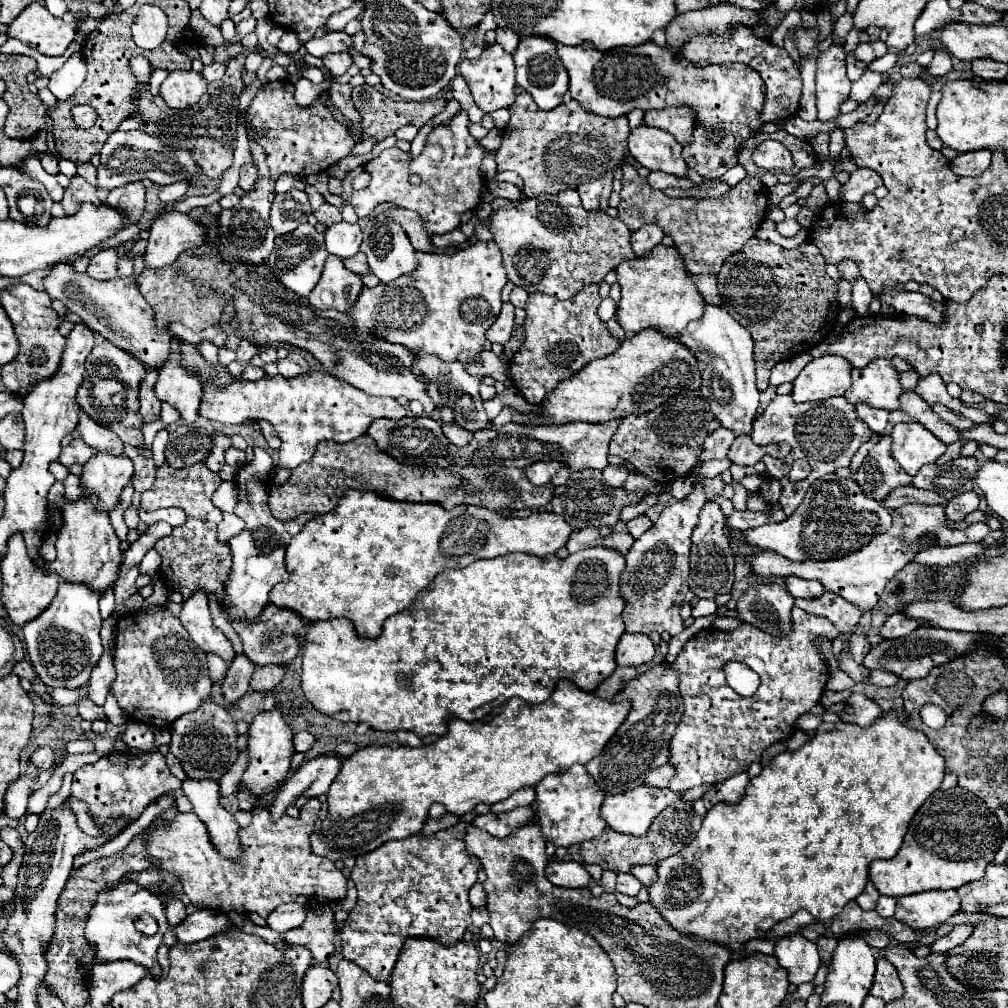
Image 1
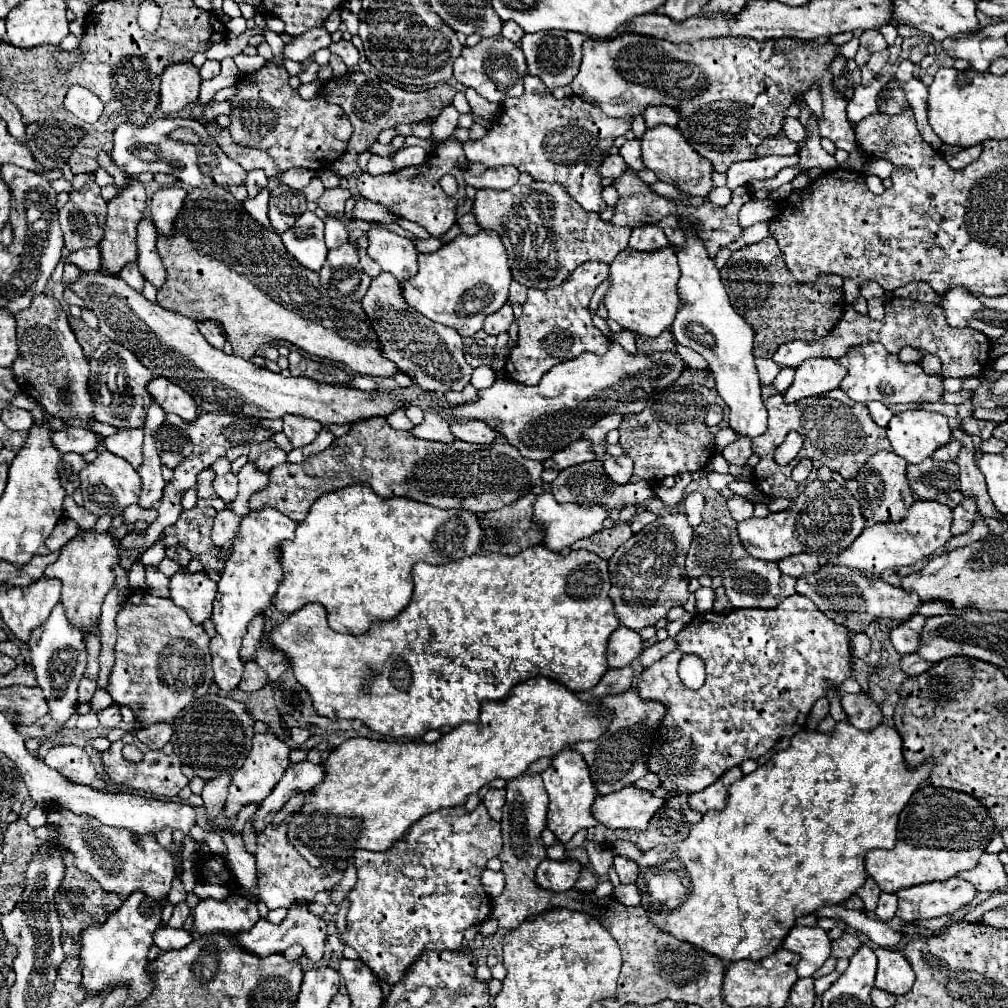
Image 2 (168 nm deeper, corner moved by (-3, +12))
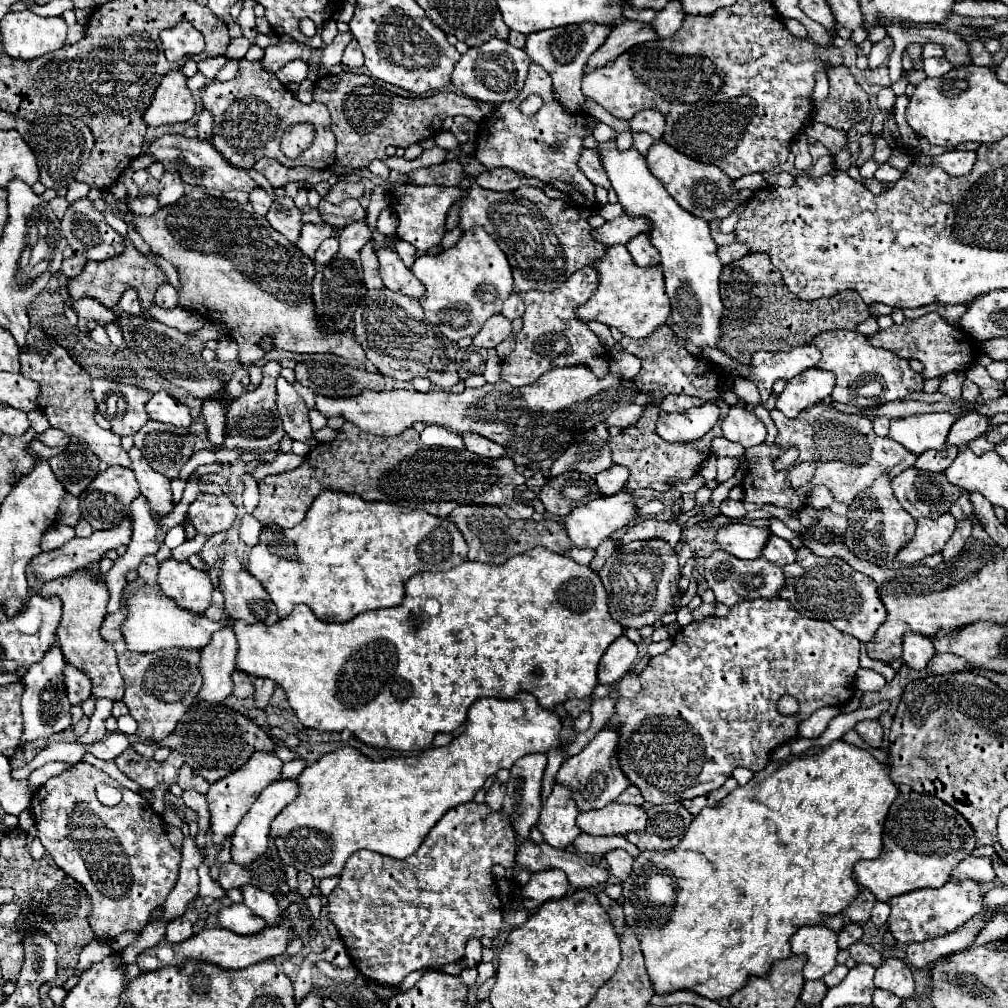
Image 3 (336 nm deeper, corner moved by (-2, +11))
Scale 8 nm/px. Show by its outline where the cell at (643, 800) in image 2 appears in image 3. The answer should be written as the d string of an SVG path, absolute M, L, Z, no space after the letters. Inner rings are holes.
M609 803L609 807L587 811L577 817L577 827L589 835L627 835L631 831L643 831L645 825L645 809L617 803Z

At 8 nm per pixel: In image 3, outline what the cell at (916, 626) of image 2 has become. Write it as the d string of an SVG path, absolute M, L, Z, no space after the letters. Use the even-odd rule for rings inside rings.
M917 633L905 637L903 659L909 669L915 669L915 671L927 669L929 661L935 657L935 653L937 651L935 651L931 639L925 639L923 635L917 635Z

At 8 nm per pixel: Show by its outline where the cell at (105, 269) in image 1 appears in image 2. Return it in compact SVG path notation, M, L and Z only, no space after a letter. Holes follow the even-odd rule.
M92 246L92 248L82 248L72 252L66 262L76 264L80 270L84 272L94 272L94 270L102 270L102 252L100 246Z

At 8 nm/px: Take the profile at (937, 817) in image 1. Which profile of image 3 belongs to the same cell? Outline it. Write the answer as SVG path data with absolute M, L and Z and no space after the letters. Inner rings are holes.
M897 785L897 789L899 795L887 813L883 827L881 855L871 861L859 861L853 867L855 881L869 889L877 901L889 901L891 897L915 889L937 889L945 885L953 867L975 849L969 823L965 823L965 819L953 811L953 807L933 799L931 795L917 795L907 785Z

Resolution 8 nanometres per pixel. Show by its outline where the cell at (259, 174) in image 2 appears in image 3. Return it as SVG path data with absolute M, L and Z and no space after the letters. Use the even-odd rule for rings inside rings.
M259 189L259 191L253 191L253 193L249 193L249 203L253 205L255 213L267 215L267 211L269 211L269 207L271 207L273 199L271 199L271 195L269 195L265 189Z

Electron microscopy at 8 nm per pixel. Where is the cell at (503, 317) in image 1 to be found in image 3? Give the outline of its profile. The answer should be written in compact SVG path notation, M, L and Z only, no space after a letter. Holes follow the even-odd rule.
M495 315L493 319L487 319L483 329L473 337L473 345L491 349L497 347L509 333L511 333L511 323L507 323L503 315Z

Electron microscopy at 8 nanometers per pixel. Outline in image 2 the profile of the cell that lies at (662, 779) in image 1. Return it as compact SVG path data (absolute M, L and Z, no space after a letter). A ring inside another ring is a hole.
M648 772L644 778L640 778L640 780L636 782L636 786L638 786L638 788L644 788L644 790L654 792L654 790L660 786L660 776L658 776L658 774L654 774L654 772Z

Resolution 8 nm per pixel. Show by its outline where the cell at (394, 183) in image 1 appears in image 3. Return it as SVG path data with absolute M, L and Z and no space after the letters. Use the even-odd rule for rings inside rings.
M399 185L393 195L393 211L399 219L397 227L397 239L407 241L417 247L417 251L429 251L431 247L439 245L439 241L445 235L445 219L451 205L461 197L459 187L419 187L419 185Z

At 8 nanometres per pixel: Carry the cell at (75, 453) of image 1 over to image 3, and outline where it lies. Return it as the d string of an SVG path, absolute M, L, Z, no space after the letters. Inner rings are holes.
M49 427L45 433L39 435L39 441L47 447L59 447L59 449L65 449L67 443L69 443L69 437L61 431L61 429L53 429Z

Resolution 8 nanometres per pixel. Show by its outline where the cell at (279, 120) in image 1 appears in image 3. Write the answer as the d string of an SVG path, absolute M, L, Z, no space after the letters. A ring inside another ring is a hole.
M239 61L237 75L227 81L211 81L201 91L201 103L203 109L207 109L213 115L213 135L211 145L217 147L217 153L229 161L233 167L239 169L251 169L259 159L271 157L279 161L285 167L297 167L307 165L313 169L329 169L335 165L335 135L331 133L331 115L329 109L321 103L309 103L303 105L291 91L287 91L281 81L275 77L275 73L269 73L261 67L259 61ZM309 121L315 125L315 141L313 145L303 151L297 159L287 159L281 149L281 137L285 133L287 125Z

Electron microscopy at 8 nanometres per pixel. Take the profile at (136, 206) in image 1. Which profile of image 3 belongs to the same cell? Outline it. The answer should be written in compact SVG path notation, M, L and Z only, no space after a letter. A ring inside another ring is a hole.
M125 239L125 251L123 255L119 255L117 259L107 259L107 261L89 261L85 265L85 269L81 271L81 275L73 277L67 281L67 293L73 297L73 299L83 299L83 297L93 297L97 299L103 307L107 309L113 309L117 307L119 299L123 297L123 293L127 289L135 289L137 291L137 297L141 301L141 307L143 307L143 313L141 317L143 319L153 319L151 313L149 313L149 307L155 303L155 291L159 285L163 285L167 281L165 273L155 265L155 263L149 263L149 259L145 255L141 255L133 243L129 239Z

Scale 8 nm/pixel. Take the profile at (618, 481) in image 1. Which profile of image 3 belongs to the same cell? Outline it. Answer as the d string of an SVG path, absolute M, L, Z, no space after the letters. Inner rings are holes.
M613 465L609 471L603 471L601 475L595 475L595 483L601 495L609 497L617 491L621 491L625 487L625 481L629 477L629 471L625 471L625 467L617 467Z

